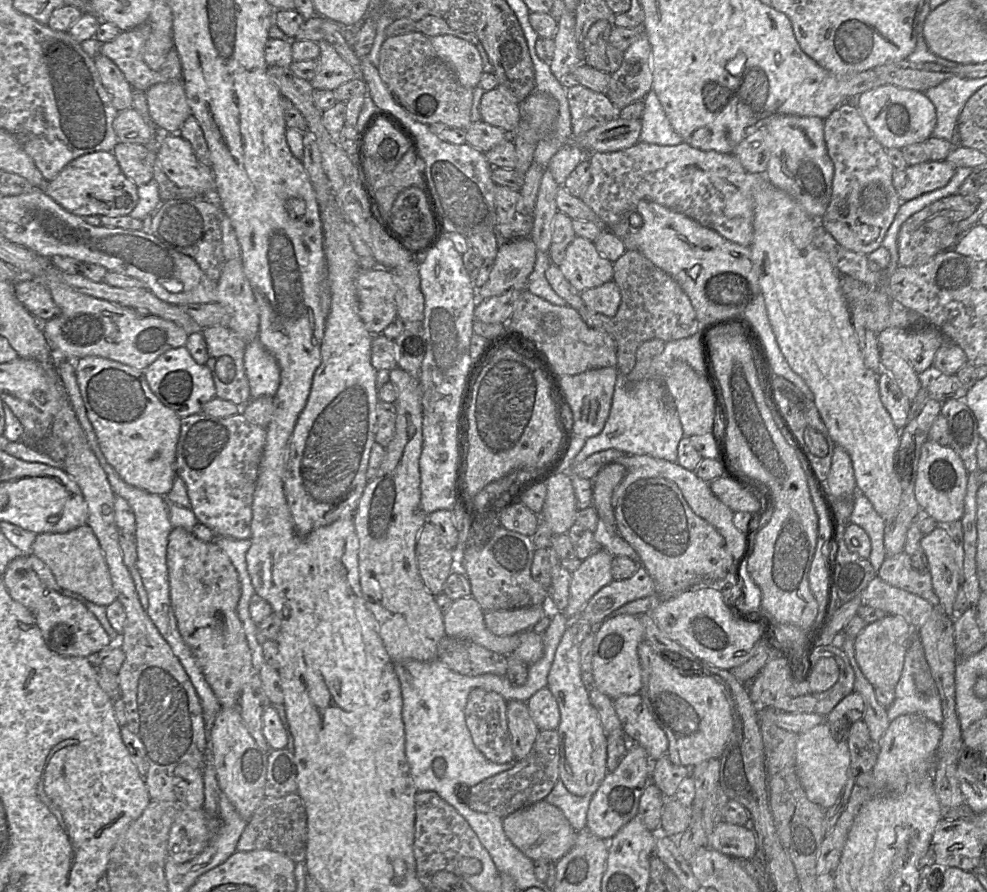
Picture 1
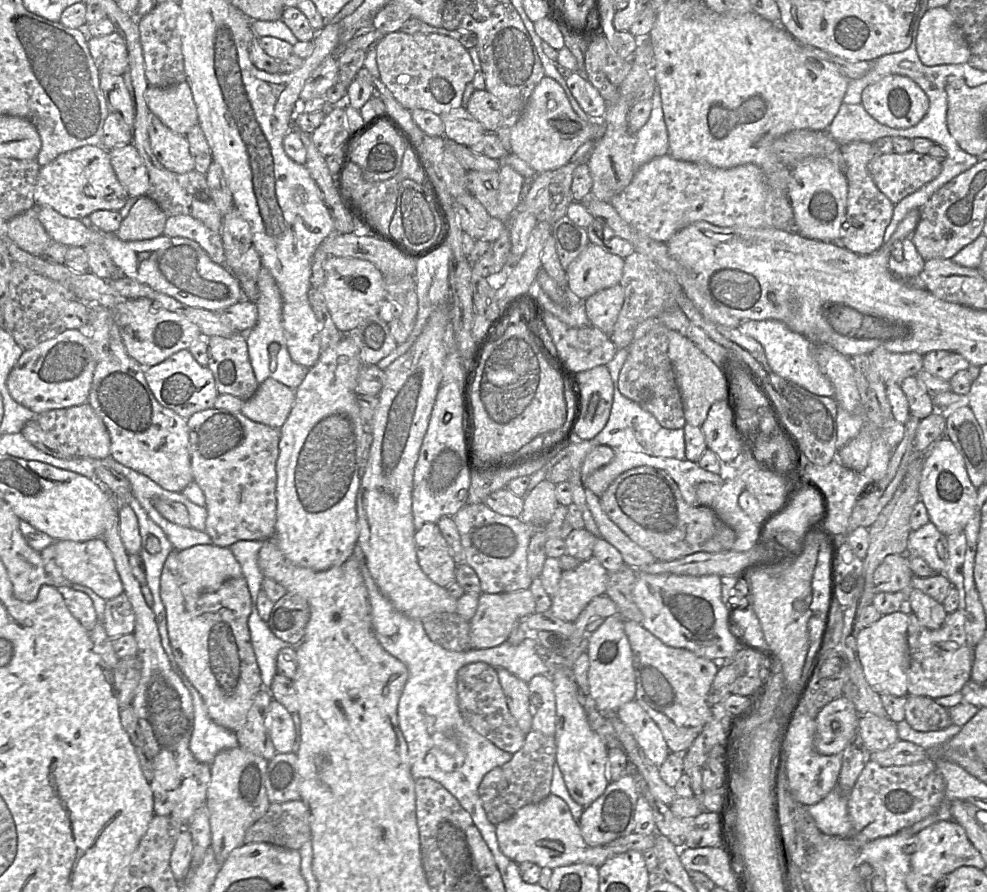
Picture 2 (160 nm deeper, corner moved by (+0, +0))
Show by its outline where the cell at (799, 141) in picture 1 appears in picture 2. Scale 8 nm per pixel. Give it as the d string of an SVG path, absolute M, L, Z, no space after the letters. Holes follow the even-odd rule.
M826 158L804 159L791 168L791 180L788 186L788 197L791 202L796 232L812 240L839 243L842 224L846 220L848 184L846 177L830 160Z

